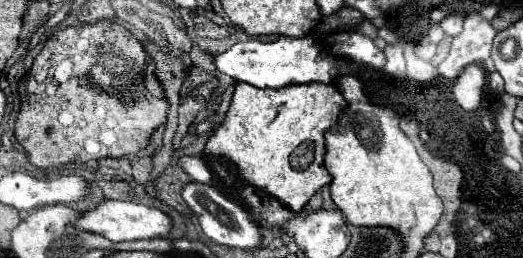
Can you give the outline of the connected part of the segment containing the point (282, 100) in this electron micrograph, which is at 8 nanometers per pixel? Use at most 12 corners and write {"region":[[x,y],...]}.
{"region":[[239,81],[203,159],[299,213],[343,95]]}

